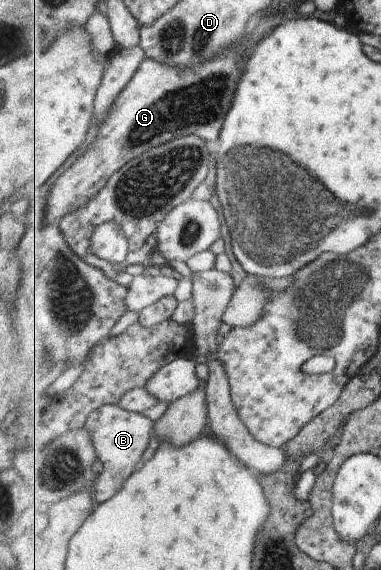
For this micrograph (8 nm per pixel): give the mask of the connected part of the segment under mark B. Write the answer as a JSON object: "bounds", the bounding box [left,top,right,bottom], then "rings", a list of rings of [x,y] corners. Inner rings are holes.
{"bounds":[83,403,155,504],"rings":[[[106,403],[100,409],[92,410],[83,428],[90,433],[96,458],[102,463],[102,471],[94,483],[95,499],[101,504],[118,494],[127,479],[142,465],[144,453],[155,433],[155,421],[140,412],[128,411],[119,404]]]}

